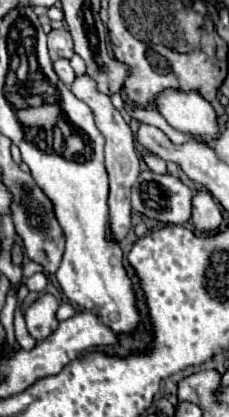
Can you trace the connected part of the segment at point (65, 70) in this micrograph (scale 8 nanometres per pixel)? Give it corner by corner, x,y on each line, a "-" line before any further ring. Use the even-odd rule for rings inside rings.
65,58
55,60
55,62
53,62
53,68
55,68
57,76
59,76
67,86
71,86
71,82
73,82
73,78
75,78
75,72
73,72
69,60
65,60

